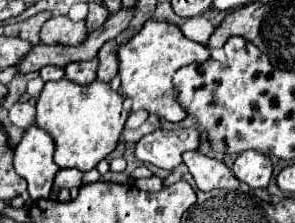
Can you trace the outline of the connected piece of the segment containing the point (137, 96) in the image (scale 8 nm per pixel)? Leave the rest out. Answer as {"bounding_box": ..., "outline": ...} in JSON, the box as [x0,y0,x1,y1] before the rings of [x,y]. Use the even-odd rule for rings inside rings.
{"bounding_box":[119,20,211,122],"outline":[[[147,20],[141,32],[137,32],[127,44],[119,48],[119,76],[123,92],[133,100],[133,110],[143,108],[149,114],[157,114],[159,118],[165,118],[169,122],[181,122],[187,112],[177,102],[179,92],[175,92],[173,74],[181,66],[187,66],[191,62],[205,62],[207,58],[211,58],[209,48],[185,38],[179,26]]]}

